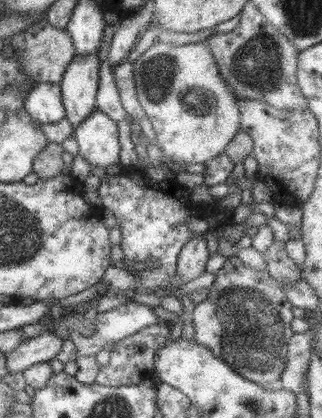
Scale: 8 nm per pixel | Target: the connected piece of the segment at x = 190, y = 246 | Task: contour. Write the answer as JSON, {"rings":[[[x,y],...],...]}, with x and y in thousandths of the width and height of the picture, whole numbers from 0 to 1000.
{"rings":[[[602,557],[559,596],[547,624],[543,653],[559,677],[578,679],[637,653],[637,627],[646,617],[634,557]]]}

